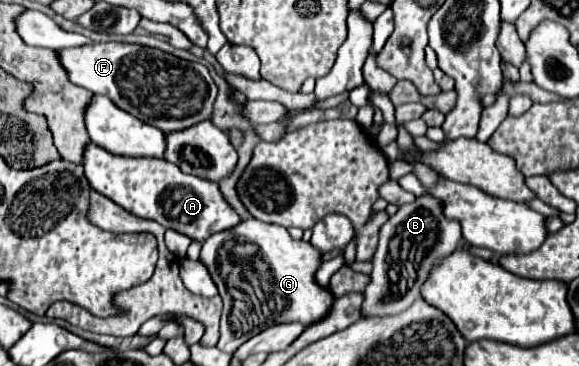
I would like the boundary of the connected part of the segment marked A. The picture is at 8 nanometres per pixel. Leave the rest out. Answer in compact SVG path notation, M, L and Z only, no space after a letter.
M88 143L84 153L84 175L90 185L142 219L152 219L166 229L178 231L192 241L206 241L218 231L228 231L242 219L234 207L224 199L218 183L182 173L174 163L150 157L118 157Z

